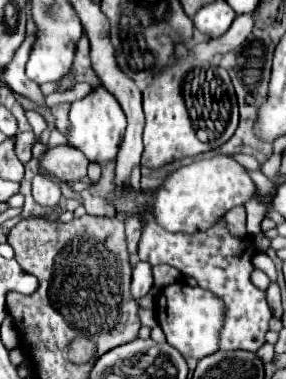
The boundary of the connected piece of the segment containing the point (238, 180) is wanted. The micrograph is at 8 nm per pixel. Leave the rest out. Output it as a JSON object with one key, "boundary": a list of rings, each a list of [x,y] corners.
{"boundary":[[[217,154],[175,170],[157,188],[155,218],[169,232],[199,232],[207,230],[231,208],[249,202],[253,194],[255,184],[247,174],[247,168],[241,166],[231,154]]]}

